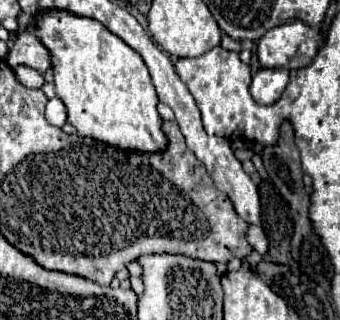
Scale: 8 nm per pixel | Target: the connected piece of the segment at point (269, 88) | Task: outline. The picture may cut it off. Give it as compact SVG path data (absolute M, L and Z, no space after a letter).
M284 67L260 69L252 77L250 93L258 105L272 105L280 99L286 85L288 85L288 71Z

